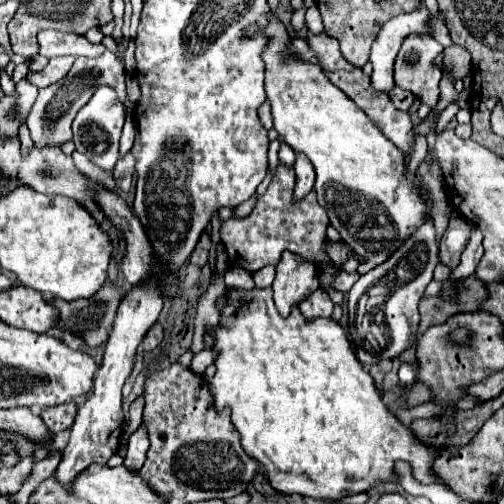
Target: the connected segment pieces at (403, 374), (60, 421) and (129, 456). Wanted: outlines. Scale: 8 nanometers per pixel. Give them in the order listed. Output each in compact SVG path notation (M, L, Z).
M402 362L398 368L398 378L402 384L414 384L418 378L418 362Z
M74 402L50 406L48 410L44 410L40 414L40 418L44 420L44 424L50 432L62 432L62 430L70 428L74 422L74 416L76 416L76 404Z
M138 428L128 442L128 450L126 450L126 458L124 458L124 466L130 468L130 472L138 472L146 460L146 452L148 452L148 436L144 428Z

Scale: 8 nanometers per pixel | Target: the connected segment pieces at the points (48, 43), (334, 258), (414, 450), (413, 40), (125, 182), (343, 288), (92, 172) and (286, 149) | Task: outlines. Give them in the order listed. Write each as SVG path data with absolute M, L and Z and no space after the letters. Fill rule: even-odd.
M42 30L38 34L38 54L52 56L100 56L104 52L102 44L90 44L84 36L66 34L56 30Z
M326 238L326 242L324 242L324 250L326 250L326 254L328 254L330 262L332 262L336 268L342 268L342 266L344 266L344 262L346 262L348 258L356 258L360 264L364 264L364 262L366 262L366 258L356 256L356 254L352 252L352 248L350 248L344 240L334 242L334 240Z
M232 288L226 292L226 304L220 310L220 322L216 326L208 326L206 334L210 334L214 338L214 346L212 350L216 352L214 358L214 366L216 366L216 376L208 382L208 388L212 392L212 400L216 410L224 410L228 408L232 414L232 424L236 426L236 430L240 432L240 440L242 440L242 448L256 458L260 464L264 464L266 468L266 476L272 482L274 490L282 492L282 494L302 494L302 496L312 496L316 500L320 498L332 498L332 500L340 500L344 496L350 494L358 494L358 492L366 492L372 484L380 482L380 480L396 480L394 474L394 460L406 460L412 464L412 474L418 482L422 484L430 484L430 482L438 482L434 472L432 472L432 462L438 456L436 448L426 448L422 446L418 440L414 440L414 434L410 432L410 428L402 426L394 414L384 406L382 398L378 396L372 376L362 368L362 364L358 362L342 326L338 322L334 322L332 318L318 318L318 320L306 320L300 312L298 306L290 312L290 316L280 316L278 310L274 308L272 302L272 288Z
M410 34L404 38L394 62L396 86L410 90L420 98L422 104L428 104L430 108L434 108L440 98L438 82L442 70L434 66L434 60L442 50L444 48L434 38Z
M126 154L124 158L118 160L118 164L112 170L112 178L114 178L116 188L118 188L118 194L122 198L126 198L128 192L130 192L132 174L134 174L134 158L132 158L132 154Z
M340 270L340 274L338 274L338 278L334 280L334 288L336 290L340 290L340 292L350 292L350 288L356 284L356 280L360 278L360 274L348 274L348 272L342 272Z
M72 152L72 160L74 160L74 166L84 174L84 176L88 176L90 180L94 180L94 182L102 182L104 180L104 172L102 170L98 170L84 154L80 154L80 152Z
M282 142L280 152L278 152L278 158L280 158L280 164L282 164L282 166L292 168L292 166L294 166L294 160L296 160L296 152L290 150L290 146L286 146L286 144Z

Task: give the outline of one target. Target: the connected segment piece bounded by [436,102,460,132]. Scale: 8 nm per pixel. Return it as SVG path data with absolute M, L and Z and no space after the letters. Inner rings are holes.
M452 102L452 104L448 104L448 106L446 106L446 110L440 114L438 130L436 130L436 132L442 132L442 130L448 126L448 122L456 116L456 112L458 112L458 110L460 110L460 106L458 106L458 104L454 104L454 102Z

